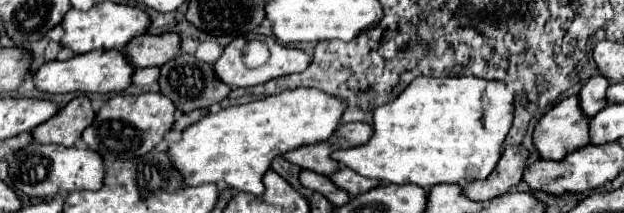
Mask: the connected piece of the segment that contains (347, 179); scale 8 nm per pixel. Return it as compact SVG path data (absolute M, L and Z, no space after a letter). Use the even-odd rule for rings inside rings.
M341 165L333 175L329 175L329 179L331 179L339 189L345 189L351 197L355 197L357 193L363 193L363 191L369 191L369 189L381 185L381 181L361 177L361 175L357 175L355 171L351 171L351 169L343 167L343 165Z

